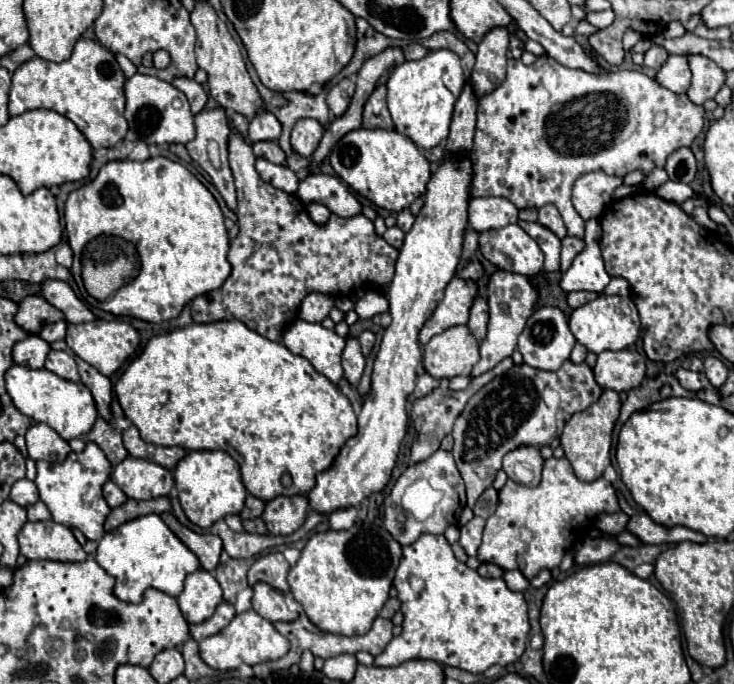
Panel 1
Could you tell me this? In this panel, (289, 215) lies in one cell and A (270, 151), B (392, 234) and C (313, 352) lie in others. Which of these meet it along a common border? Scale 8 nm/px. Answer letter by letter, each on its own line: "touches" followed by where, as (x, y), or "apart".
A: touches (252, 151)
B: touches (389, 244)
C: touches (286, 327)

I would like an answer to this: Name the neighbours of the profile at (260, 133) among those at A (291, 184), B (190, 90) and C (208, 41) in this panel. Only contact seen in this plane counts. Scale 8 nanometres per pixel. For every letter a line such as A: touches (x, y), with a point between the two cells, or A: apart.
A: apart
B: apart
C: touches (256, 115)

